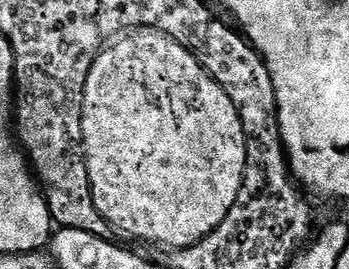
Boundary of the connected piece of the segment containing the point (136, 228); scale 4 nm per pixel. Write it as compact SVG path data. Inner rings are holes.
M138 28L112 41L87 74L87 86L83 90L83 142L87 174L93 191L93 201L108 222L110 229L126 232L146 245L151 242L164 242L170 249L185 248L199 243L209 236L228 216L235 206L245 176L245 135L243 122L235 110L235 102L227 98L227 90L207 74L207 70L197 60L196 54L184 48L175 38L163 34L157 28Z

